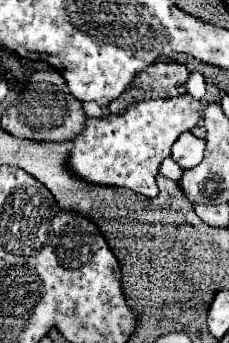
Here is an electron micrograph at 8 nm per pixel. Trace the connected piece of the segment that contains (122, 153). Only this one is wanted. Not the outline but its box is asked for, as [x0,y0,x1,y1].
[72,93,202,197]

